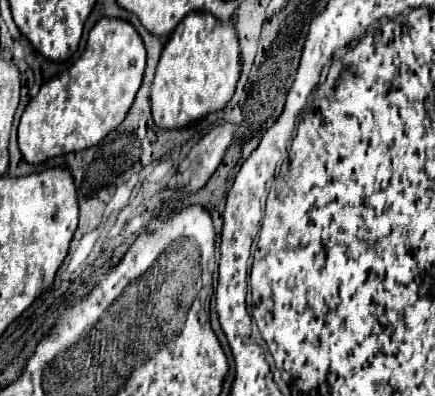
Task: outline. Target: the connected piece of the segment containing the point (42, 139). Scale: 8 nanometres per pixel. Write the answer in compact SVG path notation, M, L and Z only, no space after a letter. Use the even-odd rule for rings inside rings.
M101 18L89 32L87 48L81 58L63 74L55 76L41 86L39 94L27 104L19 122L19 150L29 164L39 164L55 156L87 150L99 144L109 132L113 132L127 116L133 98L141 86L145 72L145 46L137 30L117 18Z

